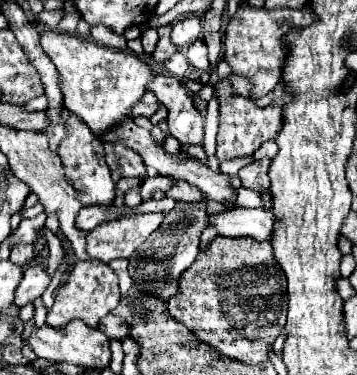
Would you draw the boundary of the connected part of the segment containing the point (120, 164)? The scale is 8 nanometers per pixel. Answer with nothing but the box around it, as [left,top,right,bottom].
[105,144,147,180]

